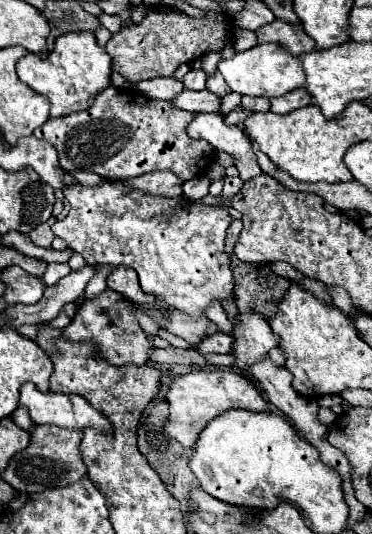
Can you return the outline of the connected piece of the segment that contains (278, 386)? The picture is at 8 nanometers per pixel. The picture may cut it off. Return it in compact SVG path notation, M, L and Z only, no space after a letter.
M266 355L266 361L258 361L258 365L250 365L250 369L246 369L262 387L264 387L264 391L266 391L266 395L268 395L268 399L270 399L270 403L274 403L294 425L296 425L296 429L306 437L306 441L310 441L318 451L320 451L320 459L326 463L326 465L330 465L332 469L336 469L342 477L348 477L350 475L350 463L348 463L348 459L346 459L346 455L340 451L340 449L336 449L336 447L332 447L330 443L328 443L328 427L326 425L322 425L320 421L318 421L318 403L316 401L308 401L308 399L304 399L302 395L298 395L294 389L292 389L292 373L288 371L288 369L284 369L284 367L276 367L272 361L270 361L270 357Z

